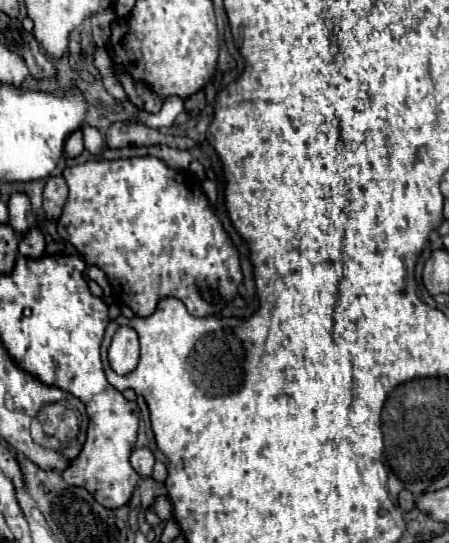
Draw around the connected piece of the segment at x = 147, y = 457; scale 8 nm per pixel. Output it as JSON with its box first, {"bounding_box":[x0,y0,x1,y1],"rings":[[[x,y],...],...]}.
{"bounding_box":[130,447,154,477],"rings":[[[142,447],[142,449],[134,449],[132,457],[130,457],[132,469],[140,475],[140,477],[150,477],[152,475],[152,467],[154,467],[154,455],[150,449]]]}

